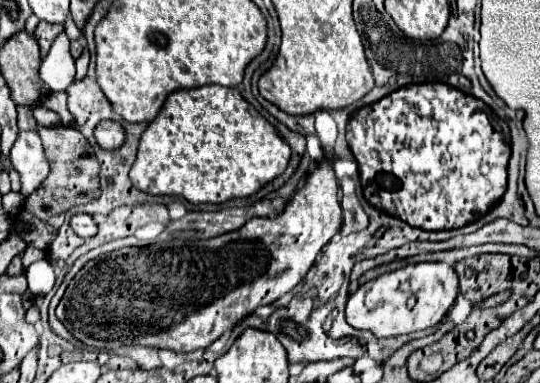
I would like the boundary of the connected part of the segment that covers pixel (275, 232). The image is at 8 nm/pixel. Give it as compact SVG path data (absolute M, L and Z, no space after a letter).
M324 151L324 157L318 161L318 167L306 177L304 185L296 189L296 193L286 203L286 207L284 207L284 211L280 215L274 215L274 217L254 217L242 229L236 229L236 231L230 231L230 233L224 233L224 235L218 235L218 237L212 237L212 239L204 239L204 241L172 239L172 241L154 243L154 245L148 245L148 247L124 247L124 249L112 251L108 255L100 255L100 257L88 261L76 273L76 277L70 281L70 285L68 285L60 305L56 307L58 319L86 347L122 347L122 345L128 345L128 343L140 343L140 345L148 345L148 347L156 347L156 349L170 349L170 351L176 351L176 353L192 353L192 351L210 347L224 331L232 329L240 319L244 319L256 307L270 305L276 299L280 299L282 295L286 295L288 291L292 291L306 277L306 273L314 265L316 255L322 251L322 247L340 229L342 213L340 213L340 201L338 201L338 179L336 179L336 173L334 173L334 159L336 159L334 151Z

